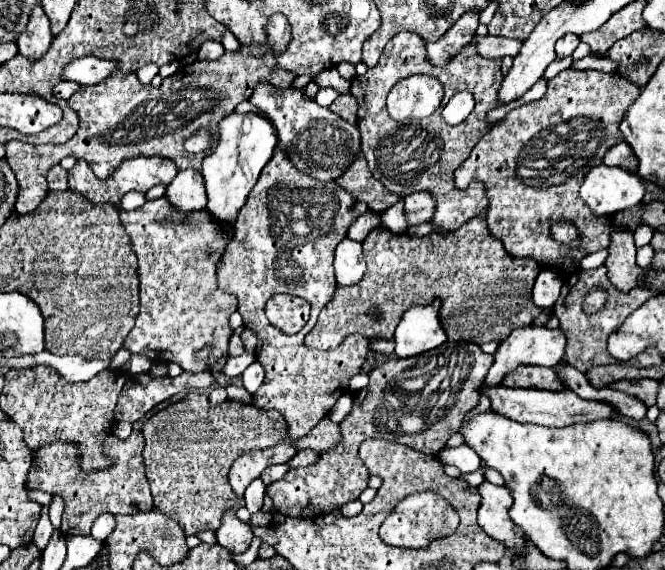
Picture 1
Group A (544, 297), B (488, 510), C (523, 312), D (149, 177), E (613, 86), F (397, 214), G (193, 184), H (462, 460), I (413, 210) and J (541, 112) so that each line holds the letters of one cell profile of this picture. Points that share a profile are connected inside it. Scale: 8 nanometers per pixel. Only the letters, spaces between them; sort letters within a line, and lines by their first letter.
A
B
C
D
E J
F
G
H
I

